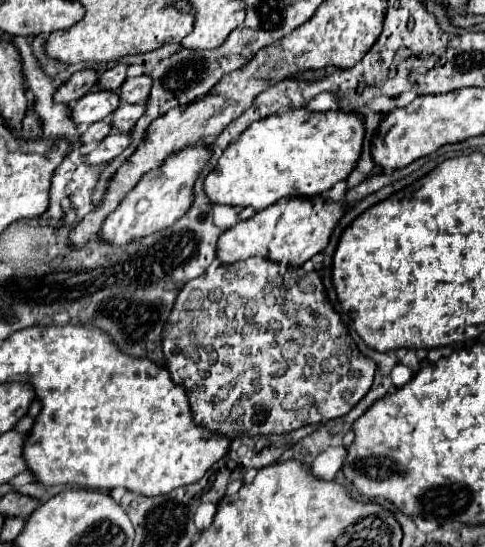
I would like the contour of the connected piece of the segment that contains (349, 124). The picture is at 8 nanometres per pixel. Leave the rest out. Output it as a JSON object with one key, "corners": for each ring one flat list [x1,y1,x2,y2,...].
{"corners":[[303,108,253,122,227,150,203,182,211,204,265,210,281,198,313,198,345,180,363,148,363,118,353,112,307,112]]}

